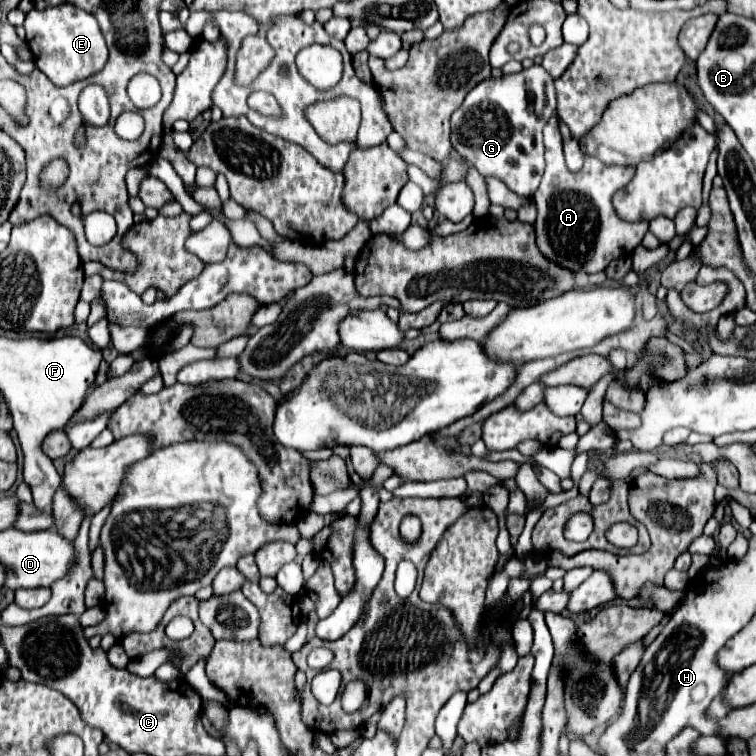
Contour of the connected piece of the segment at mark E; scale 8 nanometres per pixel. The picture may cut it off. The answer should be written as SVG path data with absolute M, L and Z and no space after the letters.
M72 3L46 7L42 11L32 9L26 15L24 29L26 43L32 51L36 67L58 87L70 85L74 81L98 73L108 59L108 47L96 19Z

